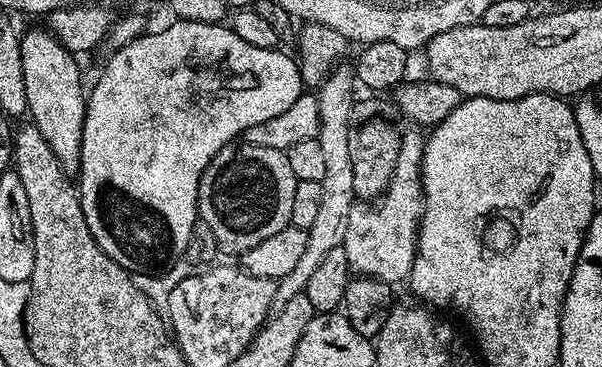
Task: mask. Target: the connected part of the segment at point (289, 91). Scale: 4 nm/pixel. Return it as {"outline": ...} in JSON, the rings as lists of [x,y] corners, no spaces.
{"outline":[[[177,19],[173,21],[170,27],[165,27],[162,31],[150,30],[144,35],[140,35],[135,41],[123,45],[117,51],[112,52],[105,63],[105,68],[101,71],[101,76],[97,79],[97,84],[91,87],[87,95],[85,104],[85,120],[83,121],[83,141],[81,142],[81,166],[79,176],[79,194],[81,196],[81,208],[83,217],[87,221],[87,229],[91,229],[91,237],[99,245],[99,249],[106,251],[111,249],[111,240],[106,233],[101,218],[97,216],[97,191],[105,187],[105,183],[117,183],[117,187],[125,187],[129,195],[137,195],[137,199],[145,199],[149,207],[157,207],[165,219],[169,219],[169,227],[173,227],[173,236],[177,238],[177,247],[187,249],[191,237],[195,233],[193,226],[198,226],[199,216],[197,213],[197,198],[199,197],[199,181],[203,169],[207,169],[209,160],[215,157],[224,147],[230,146],[234,141],[240,140],[251,125],[263,125],[263,121],[271,121],[278,113],[284,113],[285,110],[291,109],[295,101],[303,94],[303,84],[301,81],[298,60],[292,54],[284,55],[281,49],[255,49],[255,45],[247,45],[243,37],[239,37],[233,32],[232,26],[218,23],[200,23],[199,20]]]}

